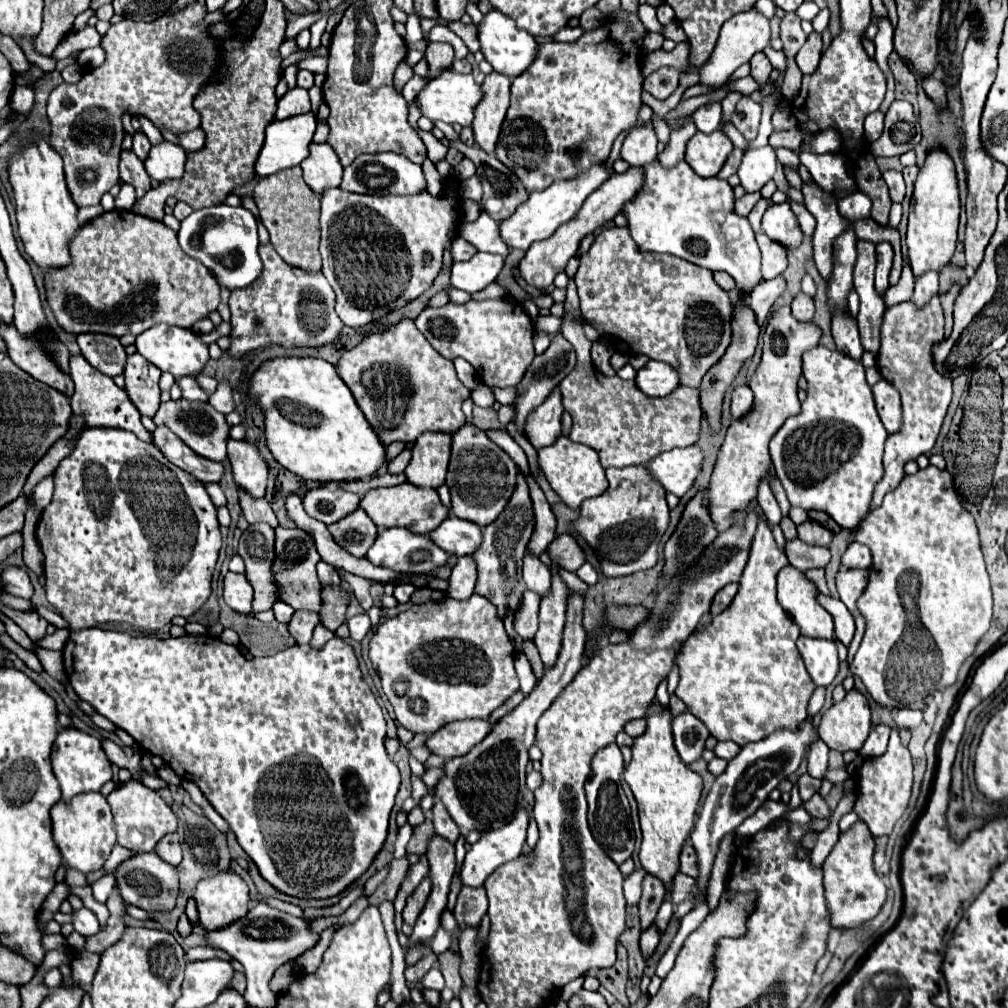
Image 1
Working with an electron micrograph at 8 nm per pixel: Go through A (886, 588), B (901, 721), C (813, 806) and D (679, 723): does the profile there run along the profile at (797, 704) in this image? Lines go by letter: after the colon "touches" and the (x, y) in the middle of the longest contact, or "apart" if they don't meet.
A: apart
B: apart
C: apart
D: touches (700, 719)

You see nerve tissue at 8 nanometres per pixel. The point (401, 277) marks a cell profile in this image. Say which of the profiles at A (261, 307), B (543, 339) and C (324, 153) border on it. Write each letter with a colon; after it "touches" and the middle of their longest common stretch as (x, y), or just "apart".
A: touches (334, 297)
B: apart
C: touches (329, 188)

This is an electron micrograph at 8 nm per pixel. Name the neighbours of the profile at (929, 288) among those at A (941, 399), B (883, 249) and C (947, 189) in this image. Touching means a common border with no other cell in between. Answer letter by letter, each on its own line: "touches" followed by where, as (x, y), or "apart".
A: touches (923, 304)
B: apart
C: touches (928, 271)

